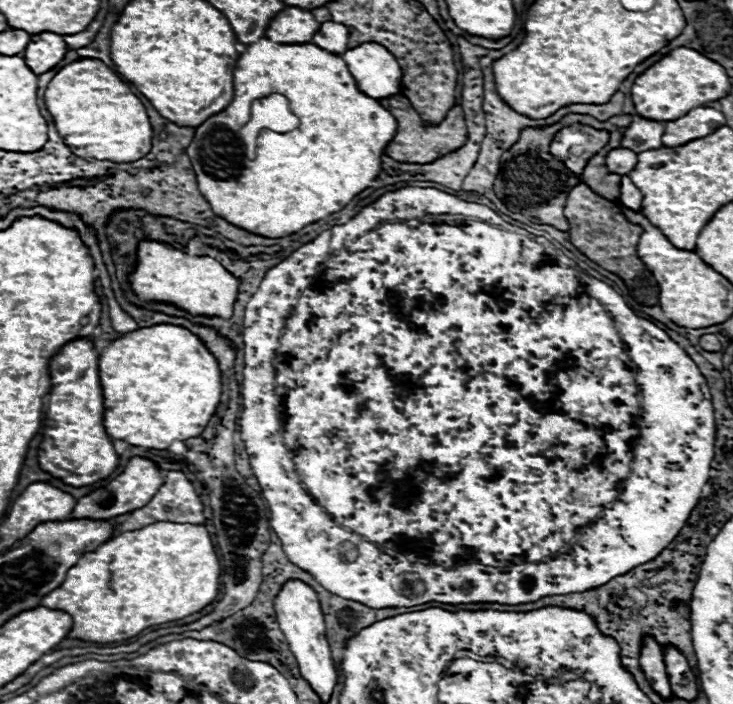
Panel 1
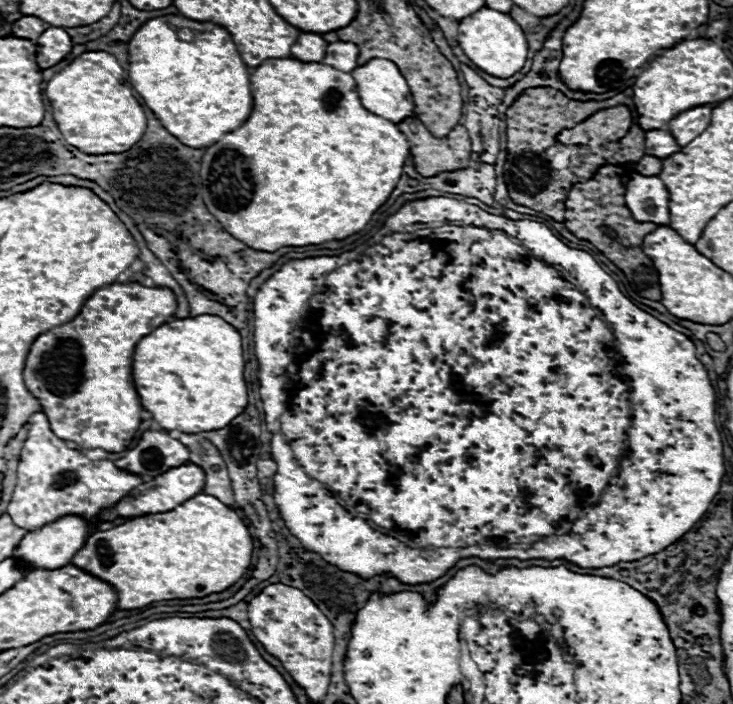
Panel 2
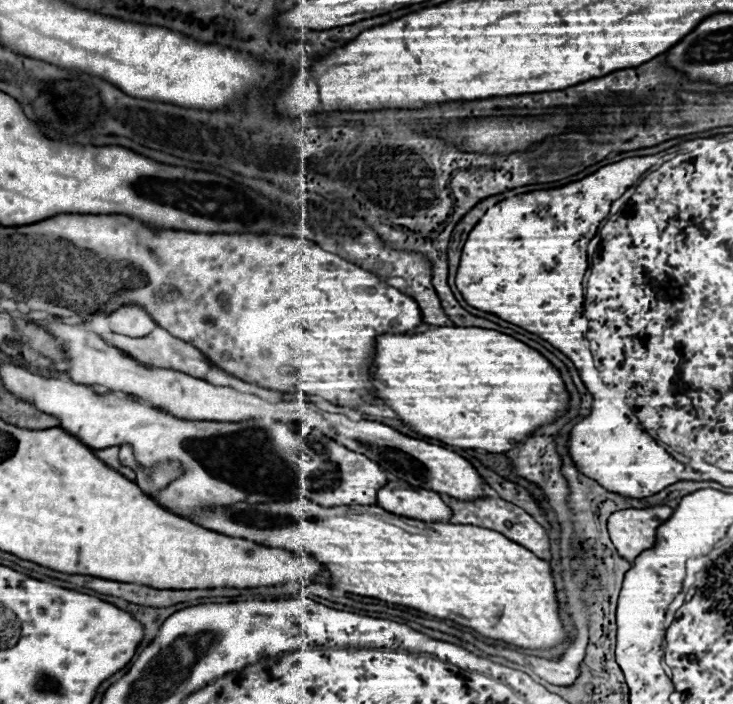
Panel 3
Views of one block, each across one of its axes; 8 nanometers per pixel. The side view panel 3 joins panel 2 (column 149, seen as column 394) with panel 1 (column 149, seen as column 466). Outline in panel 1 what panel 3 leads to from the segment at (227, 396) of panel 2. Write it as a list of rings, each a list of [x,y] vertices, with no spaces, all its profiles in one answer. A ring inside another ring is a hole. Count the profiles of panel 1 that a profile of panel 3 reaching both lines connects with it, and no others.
[[[156,324],[122,334],[98,356],[104,396],[104,430],[112,440],[166,450],[176,440],[198,436],[212,418],[220,394],[220,368],[206,346],[186,328]]]

